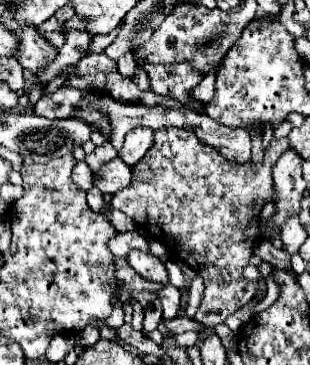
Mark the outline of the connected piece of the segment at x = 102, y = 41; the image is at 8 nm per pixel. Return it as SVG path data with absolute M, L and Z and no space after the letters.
M124 19L120 21L120 25L116 27L116 29L112 29L108 35L94 35L94 39L92 39L92 43L90 43L90 51L94 51L94 53L100 53L100 51L104 51L116 37L118 37L118 33L120 33L120 27L124 25Z

